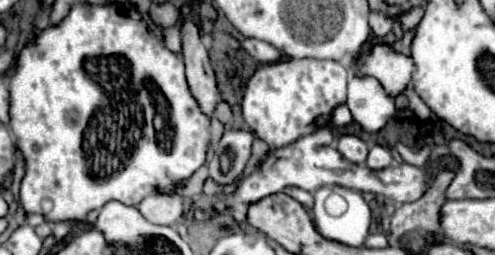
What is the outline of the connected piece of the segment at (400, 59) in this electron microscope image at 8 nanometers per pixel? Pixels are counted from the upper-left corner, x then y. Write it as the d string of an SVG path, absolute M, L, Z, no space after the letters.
M386 44L372 46L366 60L354 64L356 74L378 78L384 90L388 90L392 96L400 94L410 84L412 68L414 62L410 62L408 54L396 54Z

